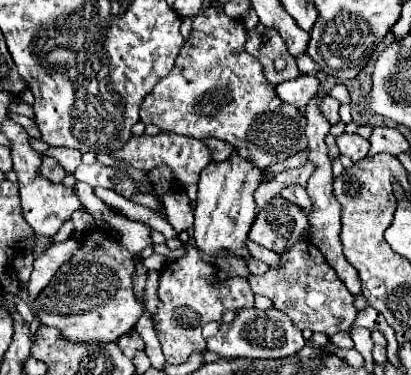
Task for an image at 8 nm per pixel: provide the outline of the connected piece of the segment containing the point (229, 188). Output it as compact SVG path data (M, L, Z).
M236 153L224 163L208 165L208 169L204 169L204 173L200 175L198 205L194 209L194 241L204 255L212 257L212 265L218 269L216 277L220 281L250 275L246 267L246 261L250 257L246 249L246 239L258 215L252 193L260 185L260 179L262 171Z

